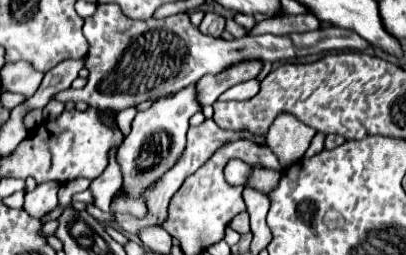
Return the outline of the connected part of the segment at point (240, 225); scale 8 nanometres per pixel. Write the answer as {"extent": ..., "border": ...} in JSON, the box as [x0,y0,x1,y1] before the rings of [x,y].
{"extent":[229,212,249,234],"border":[[[241,212],[241,214],[237,214],[233,220],[231,220],[231,224],[229,224],[233,230],[237,230],[239,234],[243,234],[243,232],[249,232],[249,214],[247,212]]]}

